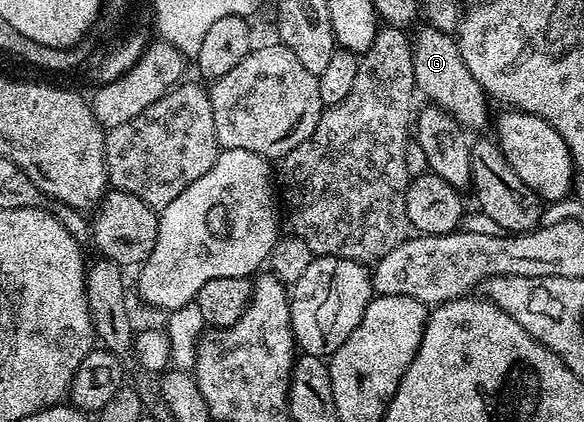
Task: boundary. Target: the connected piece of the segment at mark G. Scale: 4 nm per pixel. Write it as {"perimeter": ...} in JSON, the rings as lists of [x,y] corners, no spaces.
{"perimeter":[[[427,23],[421,25],[421,29],[417,33],[411,34],[414,79],[417,90],[421,94],[424,92],[431,104],[445,109],[464,130],[484,129],[487,125],[489,128],[490,98],[478,83],[478,79],[474,79],[474,75],[470,75],[470,71],[462,59],[459,40],[453,34],[438,31],[438,27],[433,25]]]}

